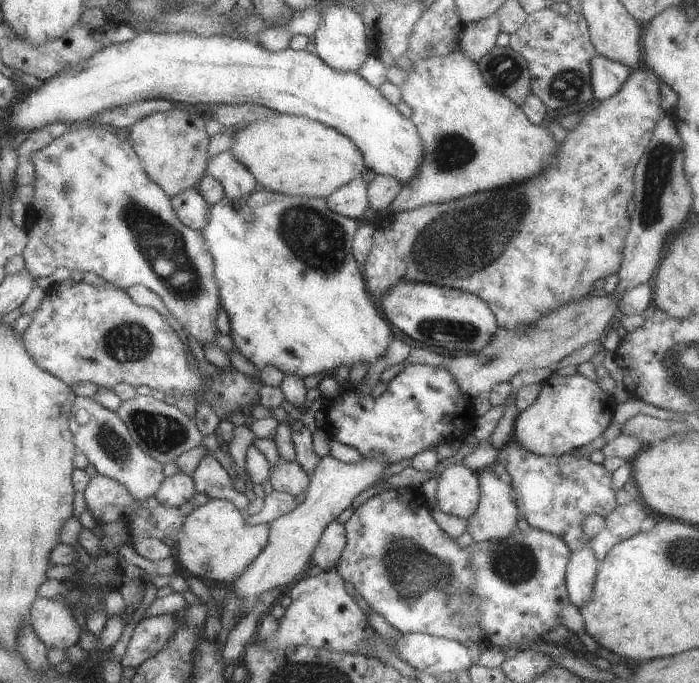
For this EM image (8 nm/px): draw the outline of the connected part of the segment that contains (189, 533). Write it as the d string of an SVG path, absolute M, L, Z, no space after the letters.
M212 499L195 507L177 533L173 558L204 583L230 586L266 545L268 523L250 525L245 517L225 499Z

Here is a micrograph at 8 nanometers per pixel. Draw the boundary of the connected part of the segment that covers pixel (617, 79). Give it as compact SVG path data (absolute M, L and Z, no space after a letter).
M597 55L589 61L592 97L602 101L619 90L630 73L628 66Z

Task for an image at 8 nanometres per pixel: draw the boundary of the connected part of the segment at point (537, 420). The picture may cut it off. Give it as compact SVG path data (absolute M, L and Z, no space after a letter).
M552 373L542 382L535 400L515 417L511 439L531 454L558 457L601 435L616 404L613 395L605 394L597 382L579 373L561 377Z

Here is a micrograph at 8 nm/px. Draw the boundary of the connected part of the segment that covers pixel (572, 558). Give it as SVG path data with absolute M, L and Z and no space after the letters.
M589 548L570 551L564 572L564 585L568 602L578 610L591 594L596 567L597 560Z

